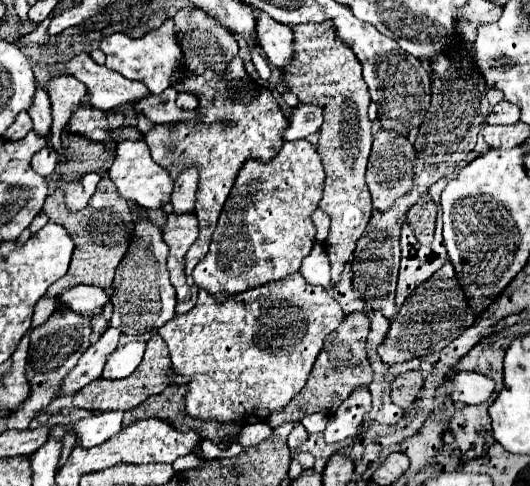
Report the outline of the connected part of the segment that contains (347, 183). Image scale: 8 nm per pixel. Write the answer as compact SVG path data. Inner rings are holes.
M332 24L294 26L292 32L294 54L282 70L282 80L288 90L298 96L300 102L316 104L324 110L324 124L320 128L316 152L320 154L326 172L326 186L320 208L332 218L330 234L324 242L324 248L332 266L332 286L336 286L340 282L344 264L356 248L356 240L362 236L374 212L364 180L366 162L372 146L372 122L368 120L370 94L362 80L362 66L352 56L350 48L346 48L338 40Z

